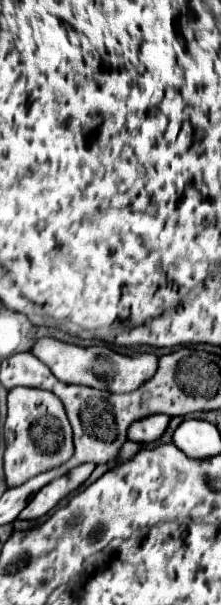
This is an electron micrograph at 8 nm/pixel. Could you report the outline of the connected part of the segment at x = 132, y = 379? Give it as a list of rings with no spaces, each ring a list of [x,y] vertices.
[[[45,337],[39,339],[31,349],[51,371],[53,375],[63,383],[75,383],[75,385],[87,385],[111,393],[131,393],[137,391],[143,383],[147,383],[159,369],[159,359],[153,353],[139,353],[139,355],[121,355],[117,351],[111,351],[105,345],[95,347],[77,347],[69,343],[61,343],[57,339]]]

